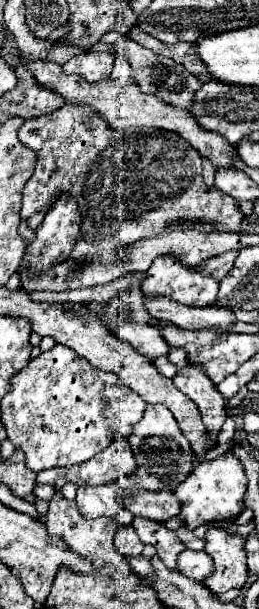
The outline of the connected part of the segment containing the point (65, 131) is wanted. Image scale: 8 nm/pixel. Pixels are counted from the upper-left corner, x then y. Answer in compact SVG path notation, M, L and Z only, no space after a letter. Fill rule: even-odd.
M65 103L61 109L29 119L19 129L19 141L37 153L37 167L23 193L21 217L29 219L29 215L51 207L61 193L71 193L83 215L83 239L75 245L71 257L77 261L93 261L101 259L111 263L117 259L121 247L149 235L171 231L169 223L173 221L197 221L209 223L209 227L217 227L221 231L239 231L243 221L243 211L237 201L215 185L209 187L203 181L203 165L201 155L193 149L185 139L171 131L151 129L151 127L131 127L125 131L117 131L107 125L107 121L93 111L89 105L69 105Z

